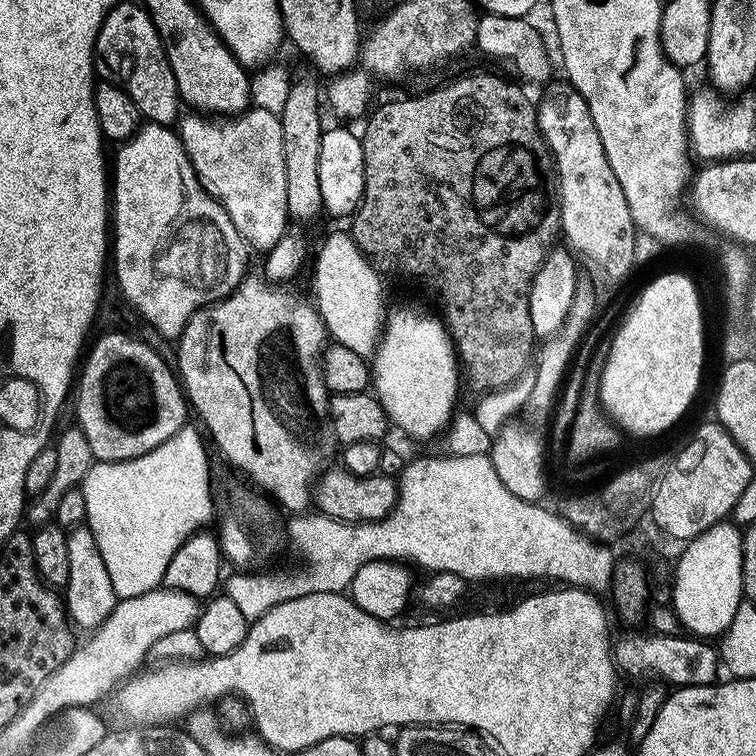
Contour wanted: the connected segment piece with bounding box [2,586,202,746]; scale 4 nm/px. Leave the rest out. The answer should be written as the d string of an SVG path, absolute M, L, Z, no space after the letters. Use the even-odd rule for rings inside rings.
M163 586L152 588L146 594L125 596L117 599L110 618L106 618L106 622L102 622L102 626L85 639L88 640L85 644L83 641L73 651L70 659L61 668L54 670L54 674L50 674L50 678L46 678L46 682L42 682L42 686L38 686L36 693L24 703L22 710L18 710L18 714L14 714L14 718L10 718L8 725L2 729L2 736L4 736L5 742L20 746L30 736L34 735L33 737L35 737L53 718L59 717L64 709L96 706L96 703L107 692L108 695L113 693L141 667L139 664L147 656L149 658L155 644L161 642L162 638L166 638L170 634L176 634L178 631L191 629L195 625L196 619L200 616L201 607L201 601L197 597L180 592L176 588L166 588Z

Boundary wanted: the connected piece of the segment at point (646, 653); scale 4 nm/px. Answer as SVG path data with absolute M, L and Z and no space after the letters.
M653 632L626 634L613 643L613 660L617 669L632 678L661 680L673 687L710 685L718 679L720 672L719 651L705 639L693 636L664 636Z

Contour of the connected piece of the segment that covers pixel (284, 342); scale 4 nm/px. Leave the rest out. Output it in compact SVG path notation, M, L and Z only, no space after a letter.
M245 275L230 295L198 309L188 319L178 337L178 376L187 403L204 419L207 435L210 440L212 435L213 442L220 447L219 455L257 489L267 493L285 513L304 514L313 503L317 480L333 467L338 456L329 412L330 393L322 378L324 349L330 335L308 296L307 300L292 286L269 284L263 275L252 275Z

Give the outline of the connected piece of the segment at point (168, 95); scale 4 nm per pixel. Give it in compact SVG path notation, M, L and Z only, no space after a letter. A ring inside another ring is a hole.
M118 2L106 14L96 39L96 67L108 71L107 79L112 82L119 81L124 89L134 98L134 106L138 106L141 117L154 124L175 125L181 119L182 101L179 97L179 88L176 85L174 72L171 70L164 46L160 41L159 30L155 28L152 15L143 3L124 4Z

